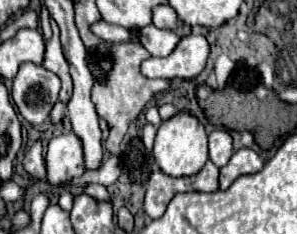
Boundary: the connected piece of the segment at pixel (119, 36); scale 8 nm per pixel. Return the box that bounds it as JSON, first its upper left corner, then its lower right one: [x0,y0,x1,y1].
[91,21,131,43]

